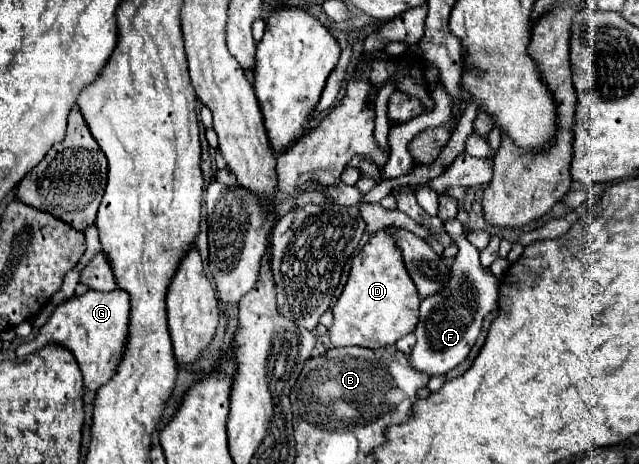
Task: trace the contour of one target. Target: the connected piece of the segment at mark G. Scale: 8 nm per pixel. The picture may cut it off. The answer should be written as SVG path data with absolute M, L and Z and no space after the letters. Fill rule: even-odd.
M120 288L112 292L88 290L86 294L72 296L70 300L56 306L52 316L38 330L36 340L32 344L18 346L16 356L24 358L26 354L40 350L46 342L60 344L74 354L82 370L86 388L98 390L100 386L104 386L104 382L110 382L110 378L116 372L116 366L124 356L128 344L128 324L130 324L130 296L124 290Z

